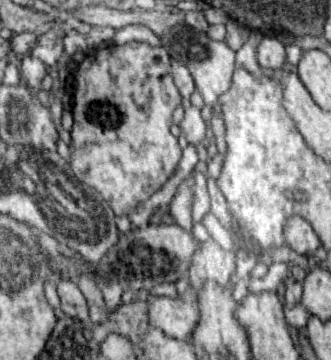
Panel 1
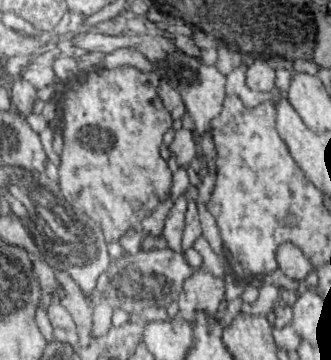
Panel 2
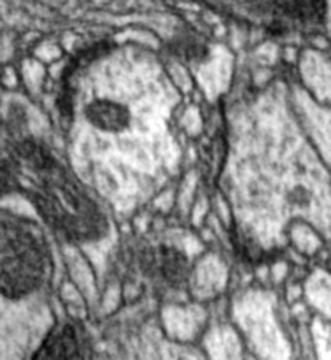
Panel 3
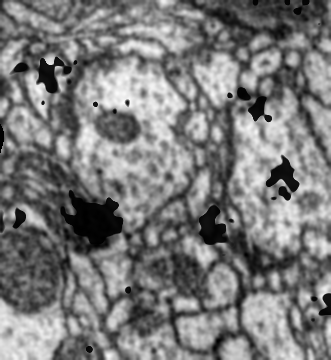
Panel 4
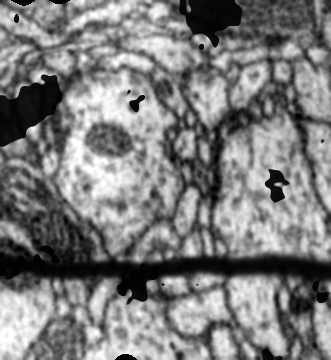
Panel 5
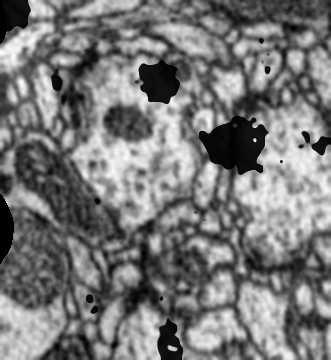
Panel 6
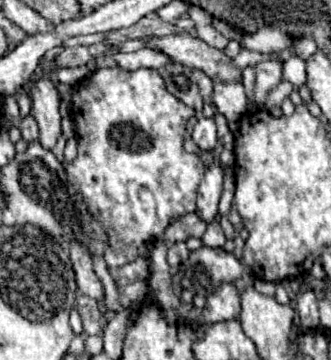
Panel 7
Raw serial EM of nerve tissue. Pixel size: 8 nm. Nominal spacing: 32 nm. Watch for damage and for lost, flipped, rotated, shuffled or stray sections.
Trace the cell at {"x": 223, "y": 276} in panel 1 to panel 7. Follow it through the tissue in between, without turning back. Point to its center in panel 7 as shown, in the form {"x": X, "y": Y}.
{"x": 225, "y": 305}

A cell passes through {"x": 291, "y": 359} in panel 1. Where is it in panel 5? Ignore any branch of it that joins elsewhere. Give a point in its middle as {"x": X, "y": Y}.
{"x": 253, "y": 295}

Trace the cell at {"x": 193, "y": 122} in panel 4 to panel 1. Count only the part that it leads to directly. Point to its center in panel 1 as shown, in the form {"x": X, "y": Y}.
{"x": 194, "y": 129}

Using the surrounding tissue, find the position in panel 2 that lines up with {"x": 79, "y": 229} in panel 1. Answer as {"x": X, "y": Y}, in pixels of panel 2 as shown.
{"x": 69, "y": 253}

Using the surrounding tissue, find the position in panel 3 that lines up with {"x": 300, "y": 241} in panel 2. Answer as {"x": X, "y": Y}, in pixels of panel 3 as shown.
{"x": 310, "y": 217}

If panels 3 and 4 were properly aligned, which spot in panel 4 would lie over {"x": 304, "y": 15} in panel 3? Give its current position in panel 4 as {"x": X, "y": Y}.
{"x": 308, "y": 20}

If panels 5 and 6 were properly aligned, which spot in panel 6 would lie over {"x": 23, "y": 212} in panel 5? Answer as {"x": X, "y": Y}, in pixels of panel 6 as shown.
{"x": 42, "y": 185}

